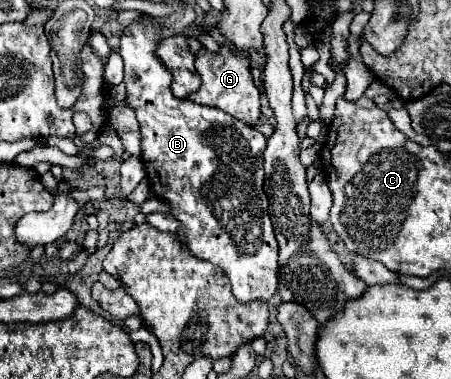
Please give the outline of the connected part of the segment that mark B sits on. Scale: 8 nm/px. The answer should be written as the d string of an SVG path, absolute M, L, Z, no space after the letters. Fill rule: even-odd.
M146 23L130 25L120 41L120 53L124 59L124 83L126 83L126 103L134 109L140 123L142 135L142 161L148 169L148 183L152 193L158 199L164 199L170 205L170 215L180 221L176 229L178 241L194 255L196 259L210 261L224 271L230 279L232 295L240 303L250 301L268 301L278 289L278 243L274 239L272 221L268 215L268 199L264 193L264 159L266 137L246 123L234 119L232 115L214 109L202 107L188 99L178 99L170 91L172 75L154 55L158 49L156 43L158 27Z

